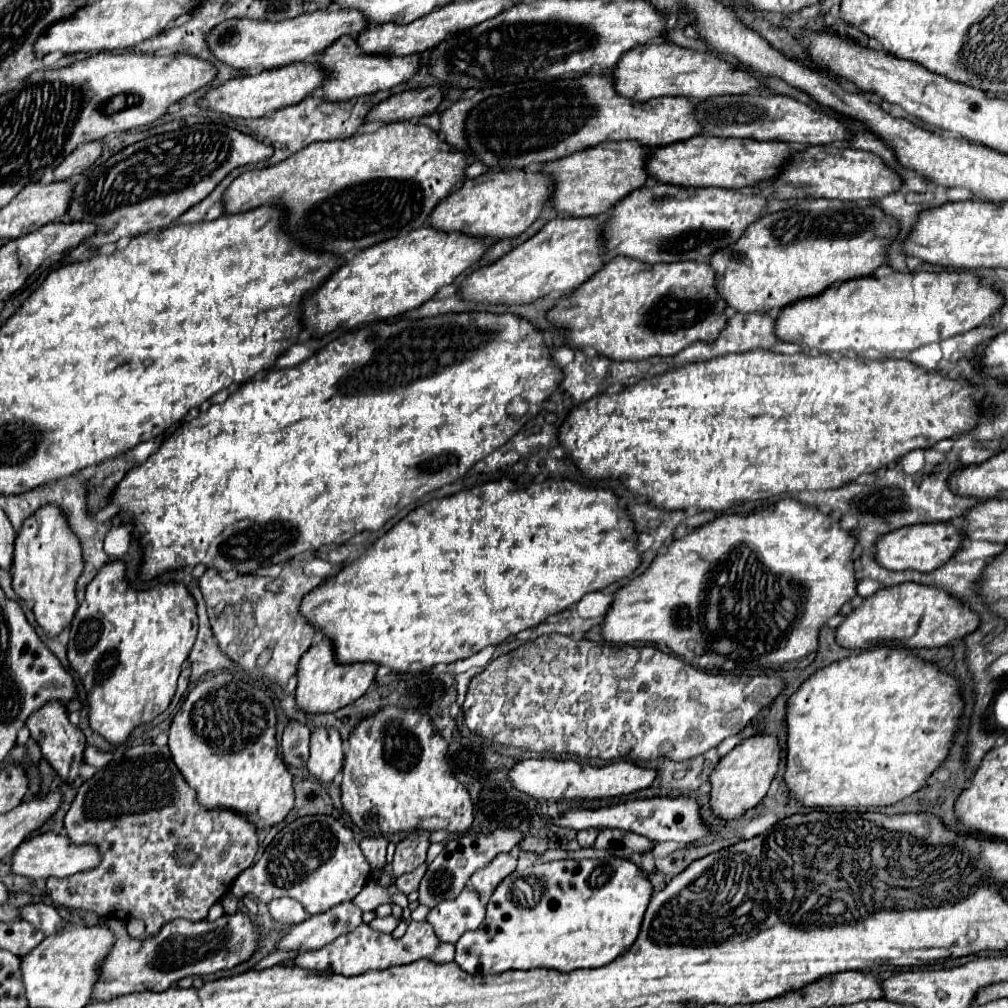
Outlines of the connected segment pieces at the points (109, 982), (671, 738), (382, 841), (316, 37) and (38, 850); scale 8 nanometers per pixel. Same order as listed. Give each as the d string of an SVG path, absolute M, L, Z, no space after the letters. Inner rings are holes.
M240 911L234 915L222 915L212 923L174 919L162 927L158 937L148 939L132 939L126 933L126 923L118 919L110 919L106 925L114 931L116 943L106 957L106 963L102 963L102 975L94 989L94 999L98 1001L110 1001L134 991L166 991L184 977L204 977L216 971L234 969L254 955L258 941L262 939L258 925Z
M554 633L520 645L476 675L464 701L464 717L470 731L520 749L570 757L600 757L604 761L618 757L632 761L650 761L658 757L684 761L706 753L726 737L740 733L784 691L784 687L786 681L780 675L708 675L652 645L598 645L590 639Z
M378 835L378 837L364 837L362 843L360 843L362 853L364 853L366 859L370 861L372 871L374 871L376 877L378 877L380 869L382 869L384 863L386 863L386 845L388 845L388 841L386 841L386 837L382 837L382 835Z
M326 9L314 11L306 15L298 15L294 19L266 23L266 21L252 21L252 19L228 19L214 27L208 37L210 51L222 61L236 69L256 69L256 67L282 67L298 61L306 61L312 55L322 53L330 47L330 43L338 41L342 35L358 37L368 27L368 21L362 13L354 9Z
M42 833L36 837L26 839L12 857L12 871L16 875L24 875L30 879L48 879L48 877L70 877L80 871L92 871L94 867L100 865L100 853L94 845L74 845L66 835L58 833Z

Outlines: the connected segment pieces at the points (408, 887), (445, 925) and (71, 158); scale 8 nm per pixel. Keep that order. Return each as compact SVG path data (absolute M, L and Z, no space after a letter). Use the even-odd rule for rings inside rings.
M422 863L420 867L416 867L416 871L410 871L406 875L400 875L396 879L396 887L402 893L406 893L406 895L412 893L412 891L416 891L418 885L420 885L420 881L422 881L422 877L424 877L424 873L426 873L426 867L428 867L428 863Z
M464 889L456 899L446 899L430 909L426 921L444 943L456 943L466 931L474 931L486 917L486 905L472 889Z
M90 141L86 145L80 145L72 155L68 155L60 167L56 167L54 175L56 175L56 181L62 181L62 179L70 179L78 173L82 173L84 169L88 169L98 157L102 155L102 143L100 141Z

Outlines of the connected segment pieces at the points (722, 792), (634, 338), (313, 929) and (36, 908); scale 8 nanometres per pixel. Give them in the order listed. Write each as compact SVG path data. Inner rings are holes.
M756 733L748 739L744 739L740 745L736 745L728 755L724 755L710 775L712 811L722 819L738 819L748 809L756 807L762 801L762 797L766 795L766 791L778 771L780 753L782 753L782 747L780 747L776 735Z
M614 257L592 279L582 283L568 299L560 299L560 303L556 303L546 317L564 327L568 345L574 349L594 349L598 355L618 361L642 361L656 355L676 355L696 341L714 343L728 323L724 313L726 307L726 301L714 289L714 269L708 263L680 261L670 265L656 263L650 267L630 257Z
M340 903L326 913L314 915L290 929L286 937L282 937L278 949L316 949L336 941L340 935L354 931L362 923L362 911L352 903Z
M32 903L32 905L22 907L22 919L36 923L36 927L46 937L52 935L58 927L64 927L64 921L58 915L58 911L52 905L44 905L44 903Z

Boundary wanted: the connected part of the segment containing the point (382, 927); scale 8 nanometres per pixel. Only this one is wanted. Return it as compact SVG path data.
M388 915L388 917L376 917L372 923L370 923L370 927L372 929L376 929L376 931L382 931L382 933L392 933L394 929L396 929L396 925L400 923L400 919L396 919L396 917L392 917L392 915Z

